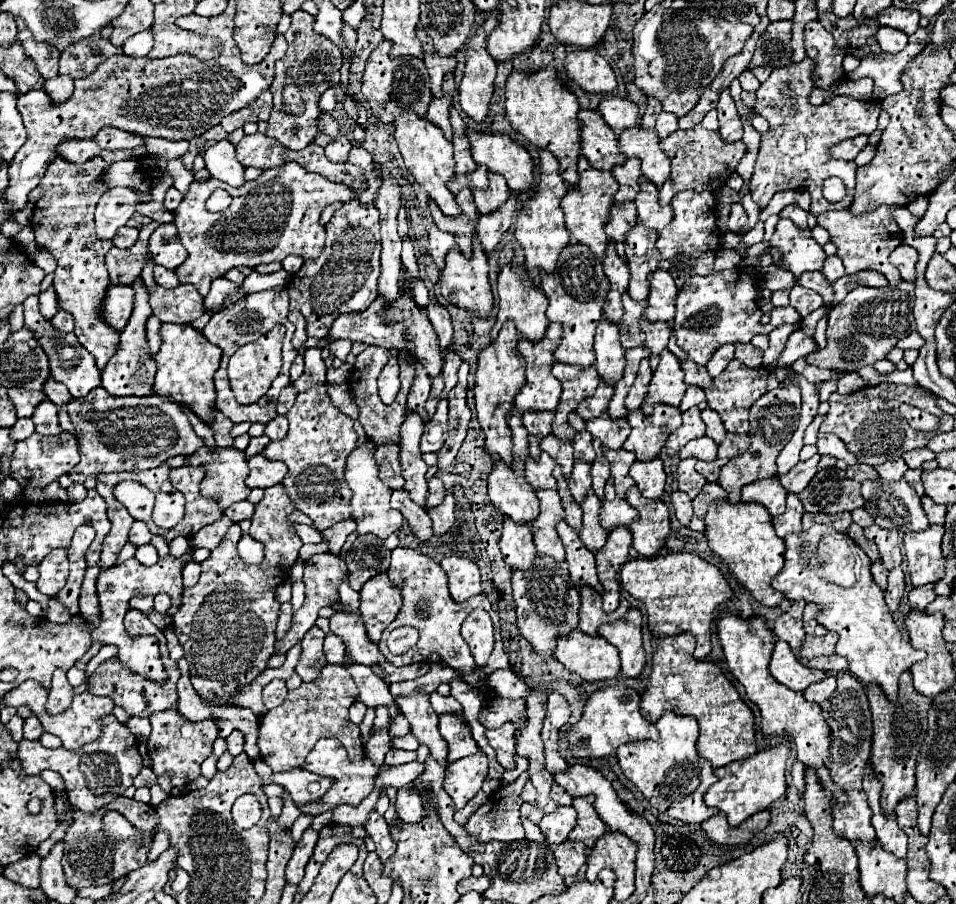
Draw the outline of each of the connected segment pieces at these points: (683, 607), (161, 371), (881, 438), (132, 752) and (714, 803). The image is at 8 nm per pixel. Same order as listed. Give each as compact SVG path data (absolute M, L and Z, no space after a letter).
M666 554L654 558L636 558L628 560L620 570L622 588L636 600L642 602L646 610L648 628L654 636L676 636L690 632L696 636L694 658L704 660L710 650L710 628L716 620L718 608L728 602L734 592L714 564L708 564L696 554Z
M162 324L160 328L162 346L154 356L156 362L156 378L154 378L154 392L160 396L170 398L172 402L180 402L190 406L204 422L212 418L212 408L216 400L214 390L214 372L220 364L222 350L218 346L212 346L204 334L190 324Z
M878 384L878 386L866 386L860 388L848 396L842 396L838 392L830 394L828 404L830 410L824 416L824 422L820 426L820 432L836 434L846 448L858 458L858 462L870 464L870 466L880 466L886 460L892 458L902 458L904 452L916 450L928 444L928 440L934 436L932 432L916 432L914 428L908 426L908 422L900 416L898 406L902 402L916 404L920 408L926 408L926 396L918 388L908 388L902 384Z
M108 714L102 718L102 734L98 740L82 746L76 752L56 748L48 750L40 742L30 742L22 740L18 748L18 758L22 762L24 774L40 774L42 770L54 770L64 778L68 800L72 806L78 810L90 814L106 804L110 804L114 798L122 796L124 790L132 784L134 776L140 772L140 754L138 754L138 742L136 738L128 732L124 724L116 720L116 716Z
M782 742L776 748L756 752L752 758L746 758L742 762L732 762L724 768L714 770L714 774L718 776L718 782L712 788L708 788L708 792L704 794L706 806L722 810L728 816L730 826L738 826L752 814L770 808L770 804L776 802L786 792L784 772L786 772L788 752L790 752L790 744Z

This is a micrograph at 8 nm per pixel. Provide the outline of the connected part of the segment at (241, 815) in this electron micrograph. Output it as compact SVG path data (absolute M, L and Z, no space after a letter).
M252 794L240 796L240 798L234 802L234 806L232 806L234 822L236 822L236 826L240 826L242 830L244 830L244 828L252 828L252 826L260 820L260 814L262 814L260 802L258 802Z

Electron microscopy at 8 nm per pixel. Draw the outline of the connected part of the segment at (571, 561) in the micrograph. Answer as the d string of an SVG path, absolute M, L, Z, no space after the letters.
M558 522L556 526L564 548L566 548L566 564L570 570L570 582L580 590L580 586L592 586L594 590L602 592L602 584L598 580L594 554L580 542L578 534L566 524Z

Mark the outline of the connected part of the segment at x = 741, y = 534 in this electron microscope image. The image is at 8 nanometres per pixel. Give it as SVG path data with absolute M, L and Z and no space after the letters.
M728 500L712 502L704 516L708 546L732 570L734 578L764 606L776 608L784 602L784 594L770 586L772 578L784 566L784 540L772 530L772 516L762 504L730 504Z

